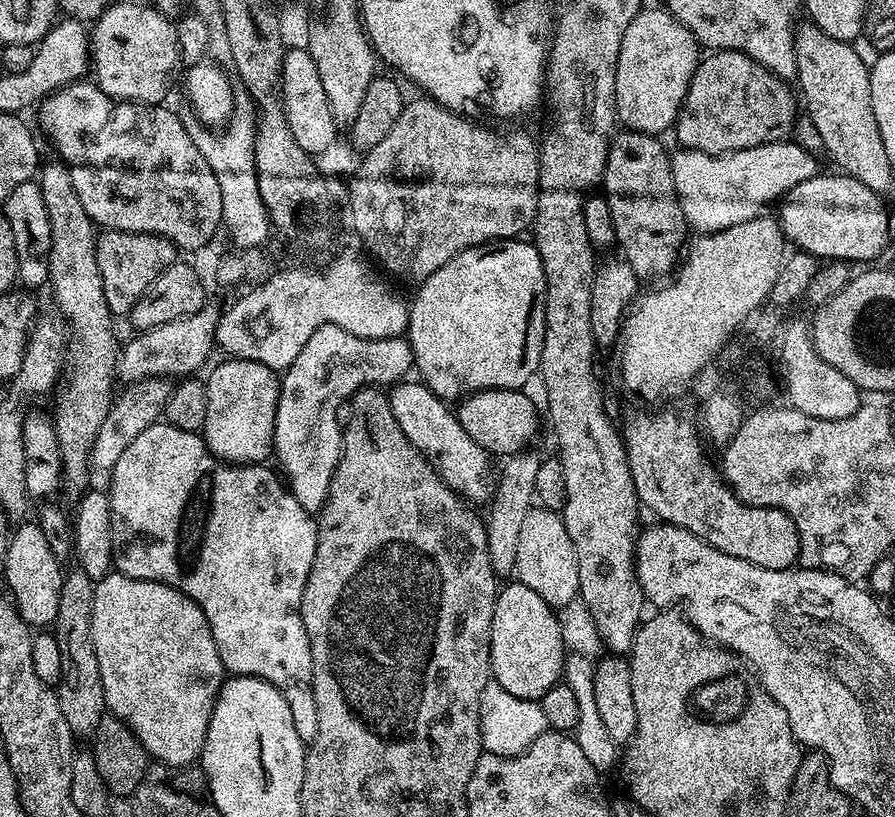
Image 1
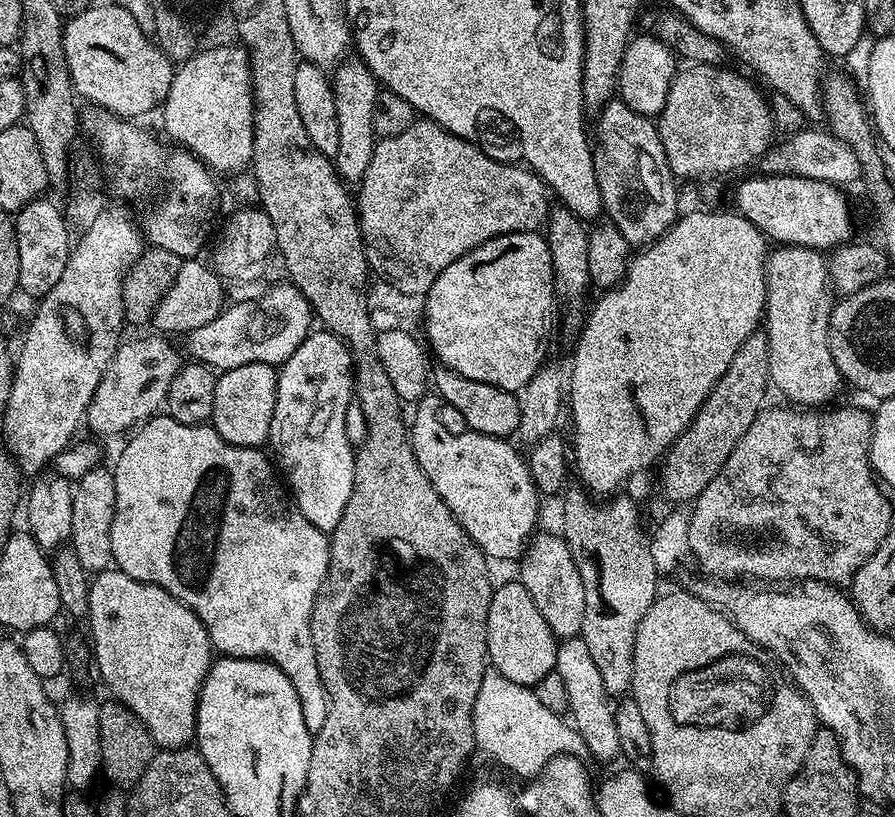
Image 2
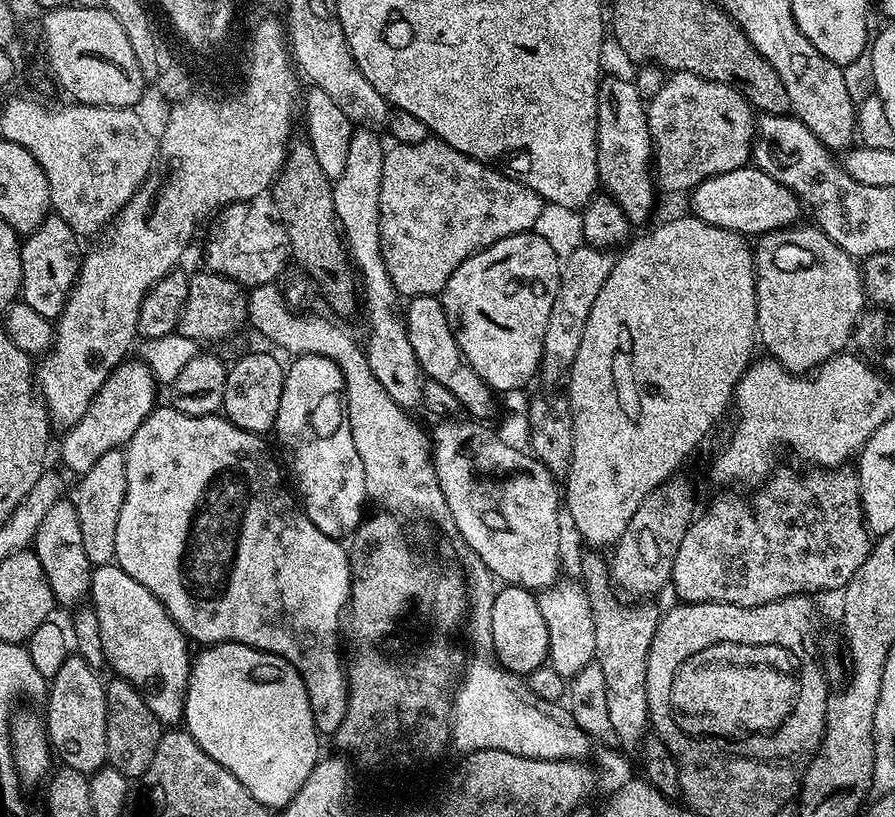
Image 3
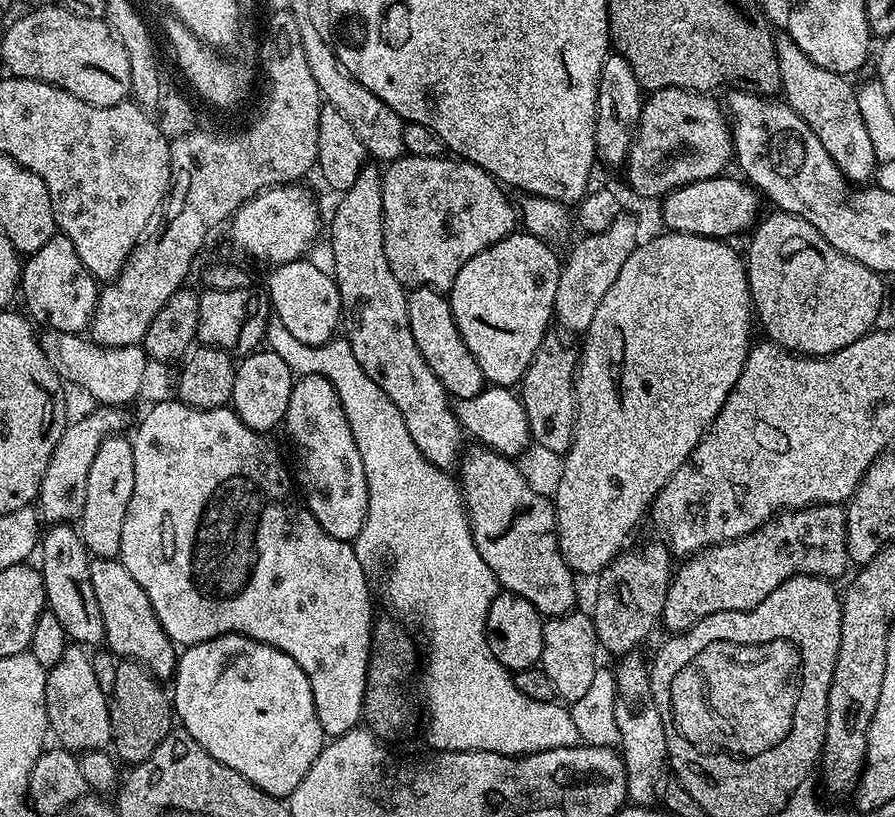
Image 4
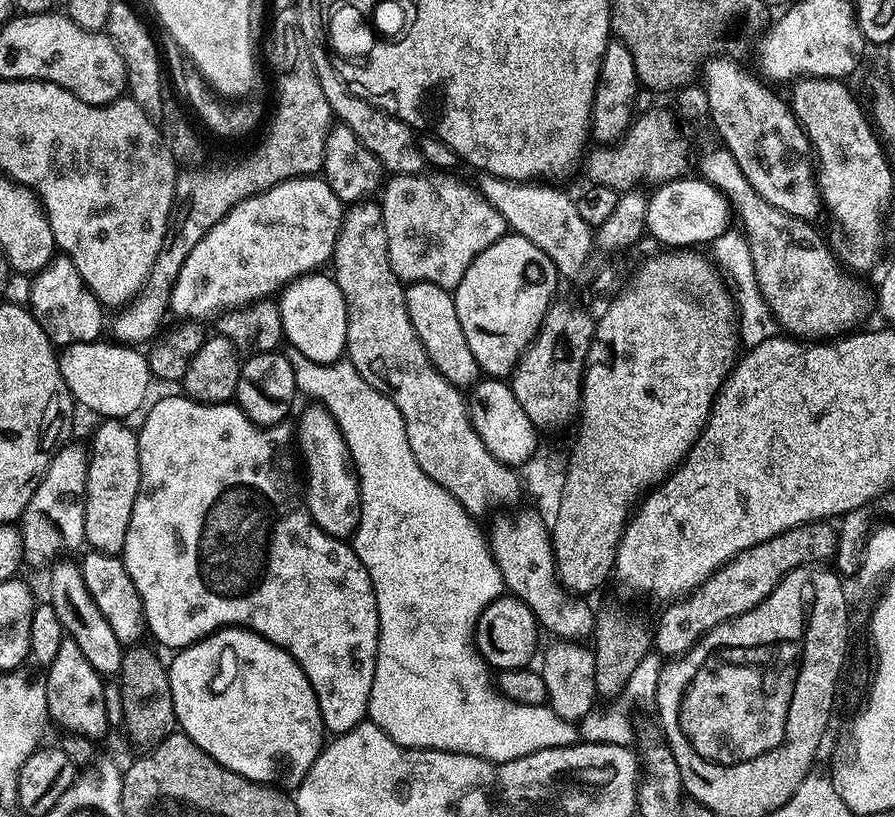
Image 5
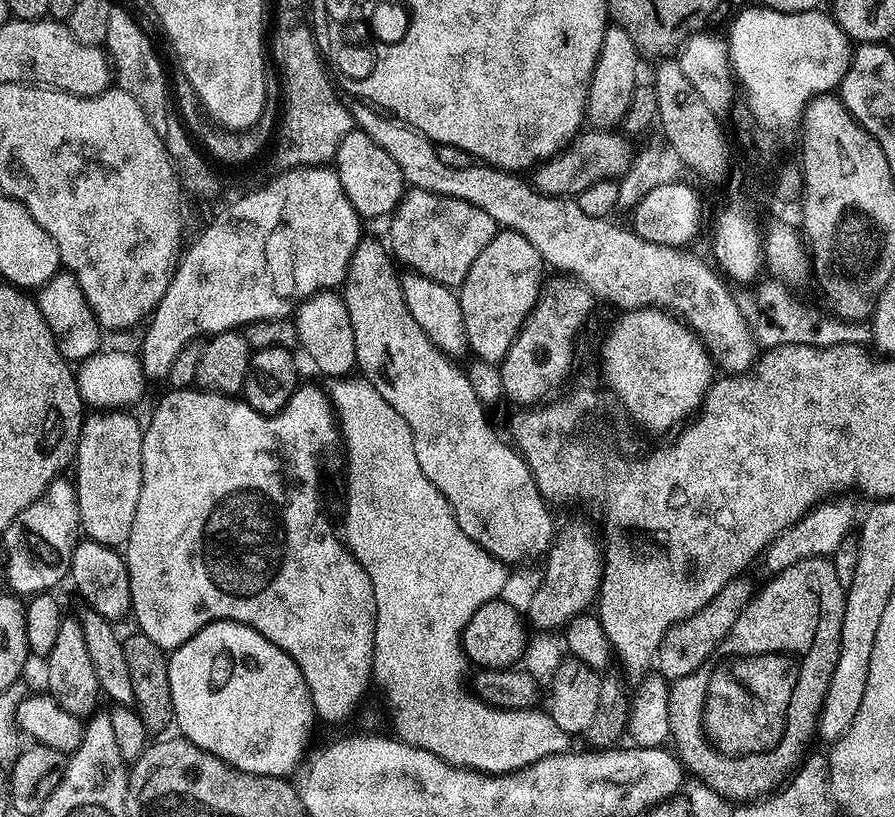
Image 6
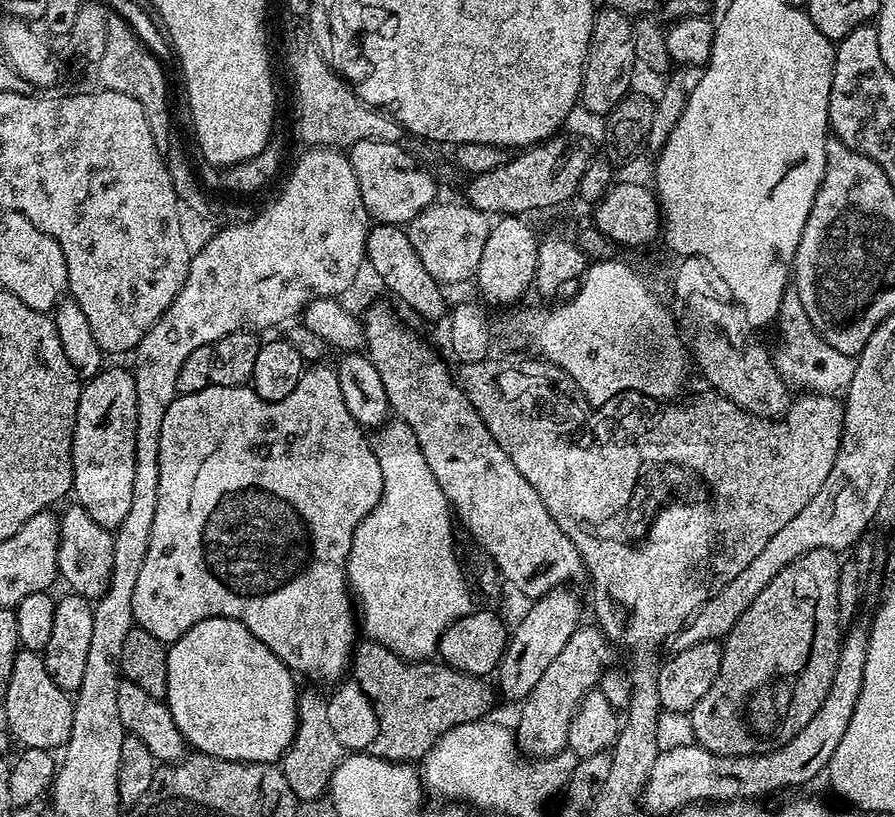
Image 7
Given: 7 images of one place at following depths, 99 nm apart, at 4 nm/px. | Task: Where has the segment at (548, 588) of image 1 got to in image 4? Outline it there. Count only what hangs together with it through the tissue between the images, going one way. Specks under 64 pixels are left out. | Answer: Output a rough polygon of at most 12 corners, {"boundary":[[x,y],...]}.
{"boundary":[[591,615],[544,620],[539,667],[564,702],[598,667]]}

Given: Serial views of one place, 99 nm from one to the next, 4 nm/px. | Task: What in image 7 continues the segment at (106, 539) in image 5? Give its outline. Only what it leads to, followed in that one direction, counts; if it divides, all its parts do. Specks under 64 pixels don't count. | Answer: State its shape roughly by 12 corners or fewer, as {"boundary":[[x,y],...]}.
{"boundary":[[105,367],[80,389],[72,492],[115,530],[134,495],[136,391]]}

